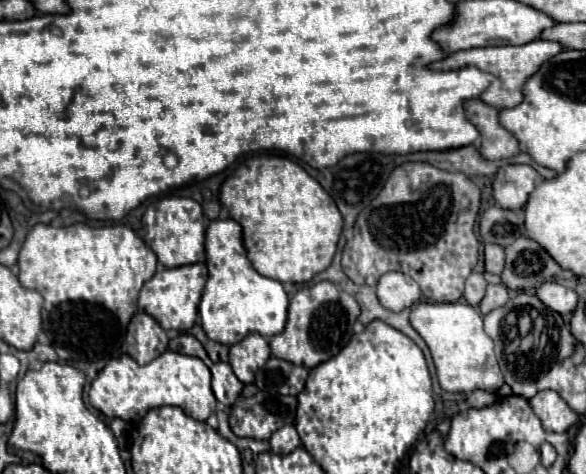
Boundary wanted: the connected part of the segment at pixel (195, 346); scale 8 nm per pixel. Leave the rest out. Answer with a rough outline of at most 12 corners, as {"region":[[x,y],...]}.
{"region":[[179,334],[169,340],[169,350],[197,356],[211,366],[205,348],[195,336]]}

